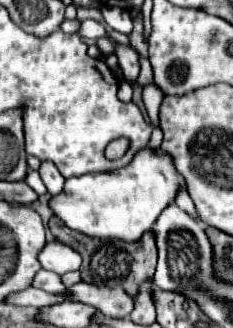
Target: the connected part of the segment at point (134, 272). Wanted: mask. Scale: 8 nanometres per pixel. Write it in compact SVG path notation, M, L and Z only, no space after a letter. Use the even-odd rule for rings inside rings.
M149 230L137 242L121 242L121 240L103 240L103 238L87 238L83 234L77 236L75 242L69 244L83 258L81 264L81 280L95 286L123 286L129 296L135 296L135 290L143 278L151 278L155 272L157 250L155 238Z

